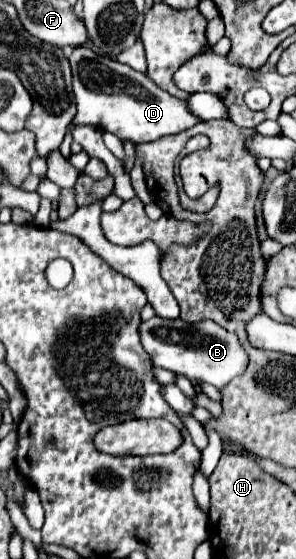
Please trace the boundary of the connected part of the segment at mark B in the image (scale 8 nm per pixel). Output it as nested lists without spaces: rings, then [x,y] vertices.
[[[153,317],[149,321],[139,323],[139,337],[143,349],[147,351],[155,367],[163,367],[173,373],[185,375],[191,383],[205,381],[215,387],[223,387],[233,377],[241,375],[247,367],[247,353],[241,349],[237,335],[221,329],[213,321],[185,323],[181,319],[169,321],[169,319]]]

